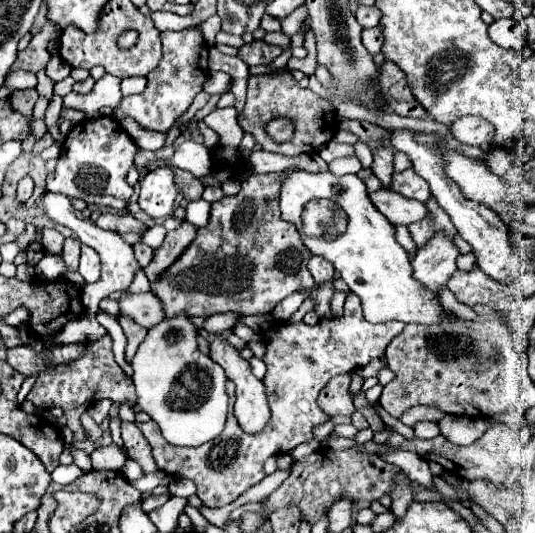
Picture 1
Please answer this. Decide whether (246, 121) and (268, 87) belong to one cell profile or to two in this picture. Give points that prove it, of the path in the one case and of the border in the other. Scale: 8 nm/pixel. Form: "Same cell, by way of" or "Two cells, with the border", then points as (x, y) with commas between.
Same cell, by way of (255, 102)

